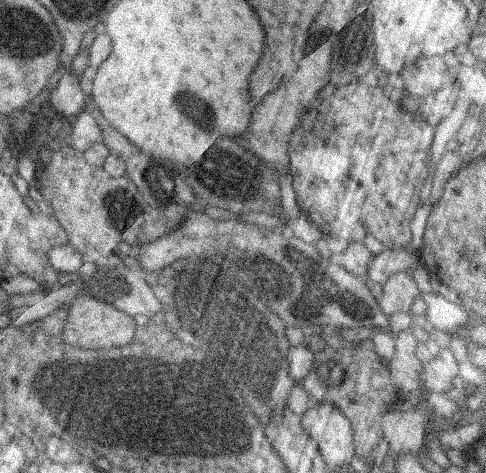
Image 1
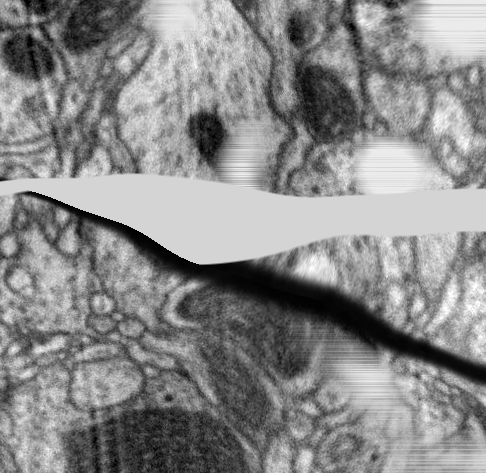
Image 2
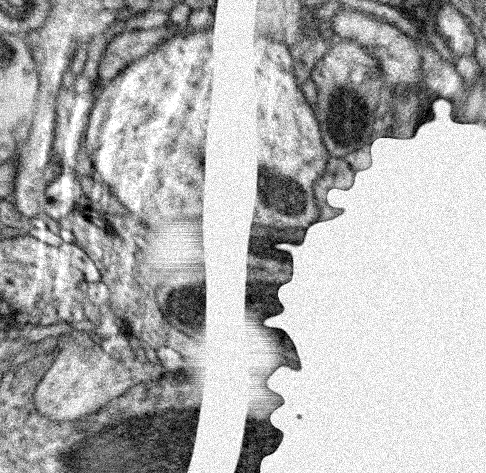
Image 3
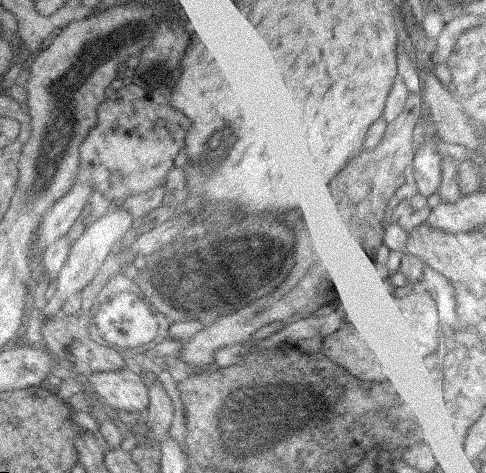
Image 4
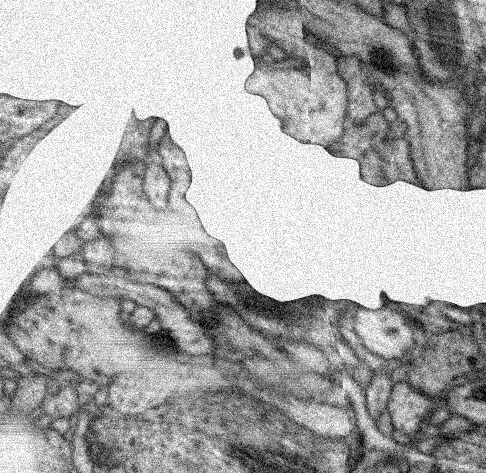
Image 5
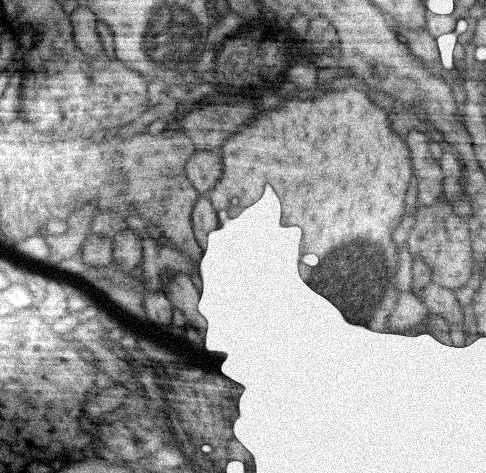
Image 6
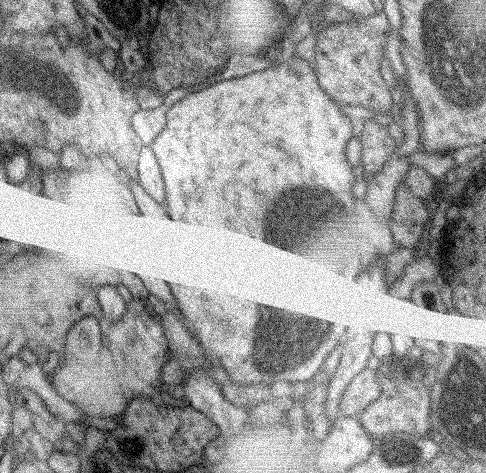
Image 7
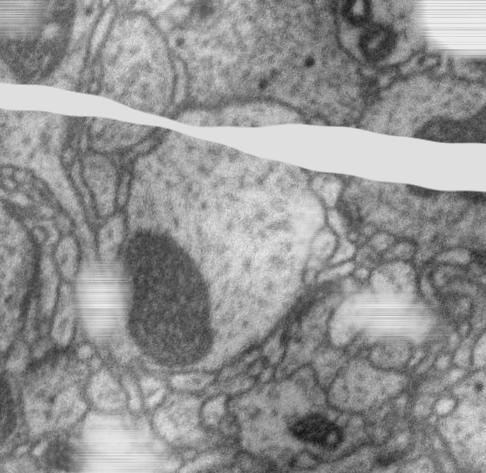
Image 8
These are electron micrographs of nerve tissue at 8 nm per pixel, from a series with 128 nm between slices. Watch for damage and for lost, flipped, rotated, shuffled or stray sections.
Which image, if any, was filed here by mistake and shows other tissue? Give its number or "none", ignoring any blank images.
none

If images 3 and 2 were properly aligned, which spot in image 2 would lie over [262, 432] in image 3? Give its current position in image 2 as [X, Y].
[209, 432]

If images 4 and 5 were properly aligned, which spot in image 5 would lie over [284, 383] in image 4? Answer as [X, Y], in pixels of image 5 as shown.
[230, 429]

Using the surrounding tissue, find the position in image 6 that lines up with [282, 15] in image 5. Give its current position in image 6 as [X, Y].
[371, 25]

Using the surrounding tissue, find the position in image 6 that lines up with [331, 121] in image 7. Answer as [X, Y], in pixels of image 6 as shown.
[388, 175]

